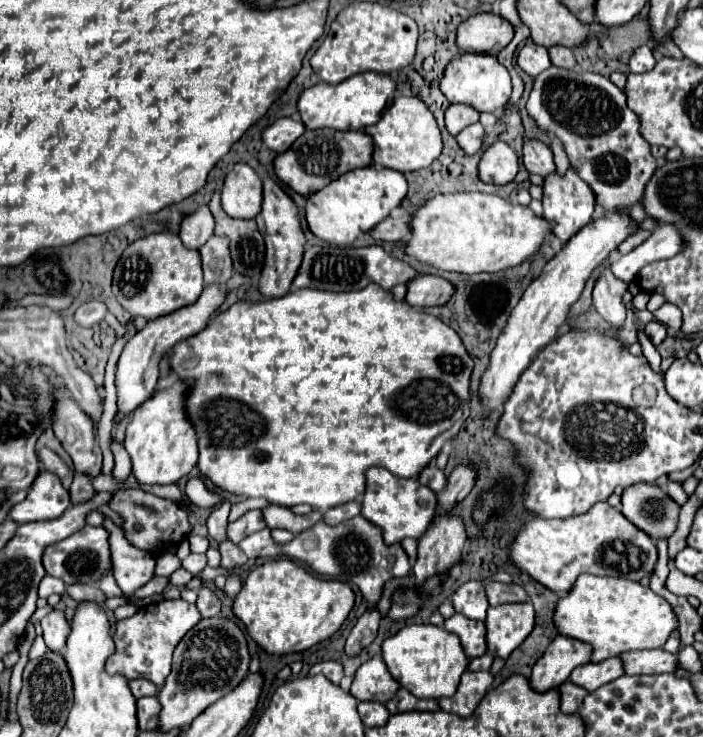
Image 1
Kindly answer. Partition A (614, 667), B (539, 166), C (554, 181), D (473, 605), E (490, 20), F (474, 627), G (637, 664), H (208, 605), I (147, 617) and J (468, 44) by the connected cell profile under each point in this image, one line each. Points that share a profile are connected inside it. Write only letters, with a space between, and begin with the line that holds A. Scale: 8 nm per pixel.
A
B
C
D
E J
F
G
H
I

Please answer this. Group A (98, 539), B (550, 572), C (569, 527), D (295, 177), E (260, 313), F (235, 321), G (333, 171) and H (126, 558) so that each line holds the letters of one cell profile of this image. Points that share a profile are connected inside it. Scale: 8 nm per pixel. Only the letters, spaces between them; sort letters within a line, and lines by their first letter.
A
B C
D G
E F
H

